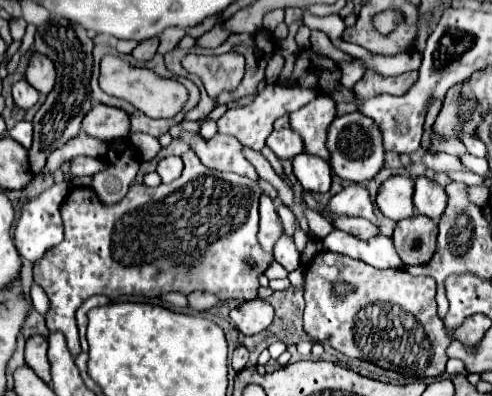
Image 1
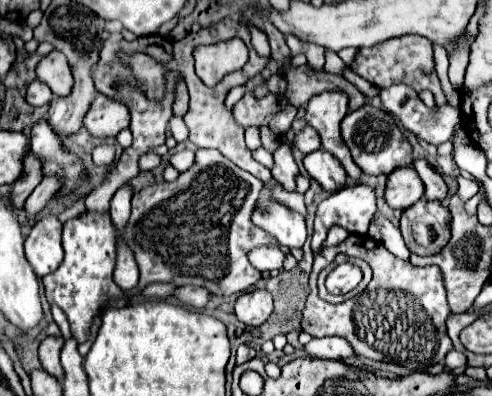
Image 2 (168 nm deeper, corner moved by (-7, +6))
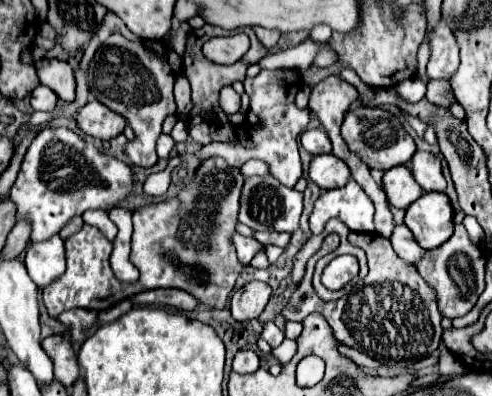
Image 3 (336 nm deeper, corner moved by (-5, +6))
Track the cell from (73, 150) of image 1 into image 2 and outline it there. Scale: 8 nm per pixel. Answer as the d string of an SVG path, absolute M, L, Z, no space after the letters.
M57 174L45 176L43 182L31 192L31 196L29 196L27 202L25 202L27 214L29 214L29 216L35 216L37 212L41 212L41 210L45 208L45 204L57 194L59 186L61 186L61 178L59 178Z

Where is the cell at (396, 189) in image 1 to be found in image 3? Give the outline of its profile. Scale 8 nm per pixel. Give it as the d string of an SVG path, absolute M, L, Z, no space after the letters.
M395 166L387 170L383 176L383 190L389 204L395 208L409 208L409 204L423 194L423 188L415 182L407 166Z

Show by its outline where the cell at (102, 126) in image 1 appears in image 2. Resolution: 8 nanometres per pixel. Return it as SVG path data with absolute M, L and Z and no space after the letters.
M99 94L85 116L85 126L97 138L113 138L123 128L129 128L129 110L121 102Z

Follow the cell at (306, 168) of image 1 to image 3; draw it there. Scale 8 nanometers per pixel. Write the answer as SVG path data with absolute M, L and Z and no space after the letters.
M319 154L313 158L309 166L309 176L311 180L315 180L319 188L333 190L333 188L343 186L351 178L351 172L349 172L349 166L341 158L333 154Z

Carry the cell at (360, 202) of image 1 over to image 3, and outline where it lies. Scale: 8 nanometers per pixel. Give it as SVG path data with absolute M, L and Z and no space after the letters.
M351 178L343 188L323 192L311 212L311 232L319 234L329 218L341 218L353 232L375 232L375 206L361 186Z

